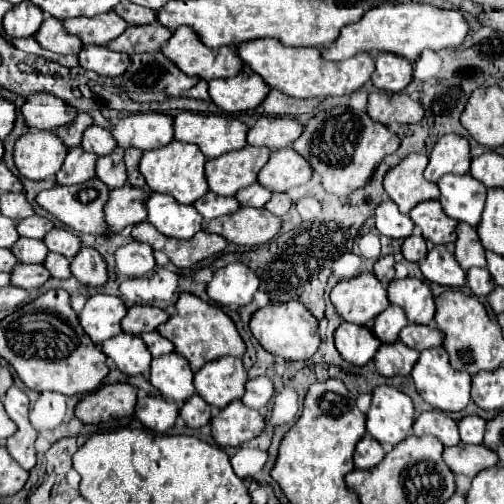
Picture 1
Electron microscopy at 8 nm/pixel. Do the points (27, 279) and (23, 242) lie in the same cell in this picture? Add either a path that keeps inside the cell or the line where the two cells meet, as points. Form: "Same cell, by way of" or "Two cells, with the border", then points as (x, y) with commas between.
Two cells, with the border (19, 262), (31, 264), (44, 264)

